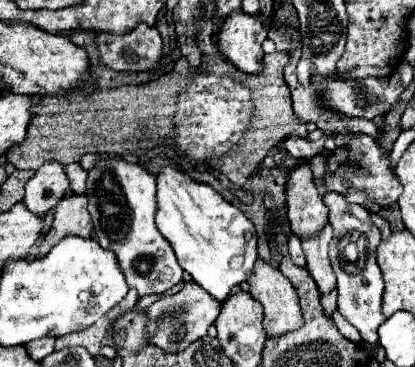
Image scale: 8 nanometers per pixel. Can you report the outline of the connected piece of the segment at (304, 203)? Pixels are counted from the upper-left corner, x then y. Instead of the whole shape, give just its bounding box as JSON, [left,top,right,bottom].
[286,162,328,238]

